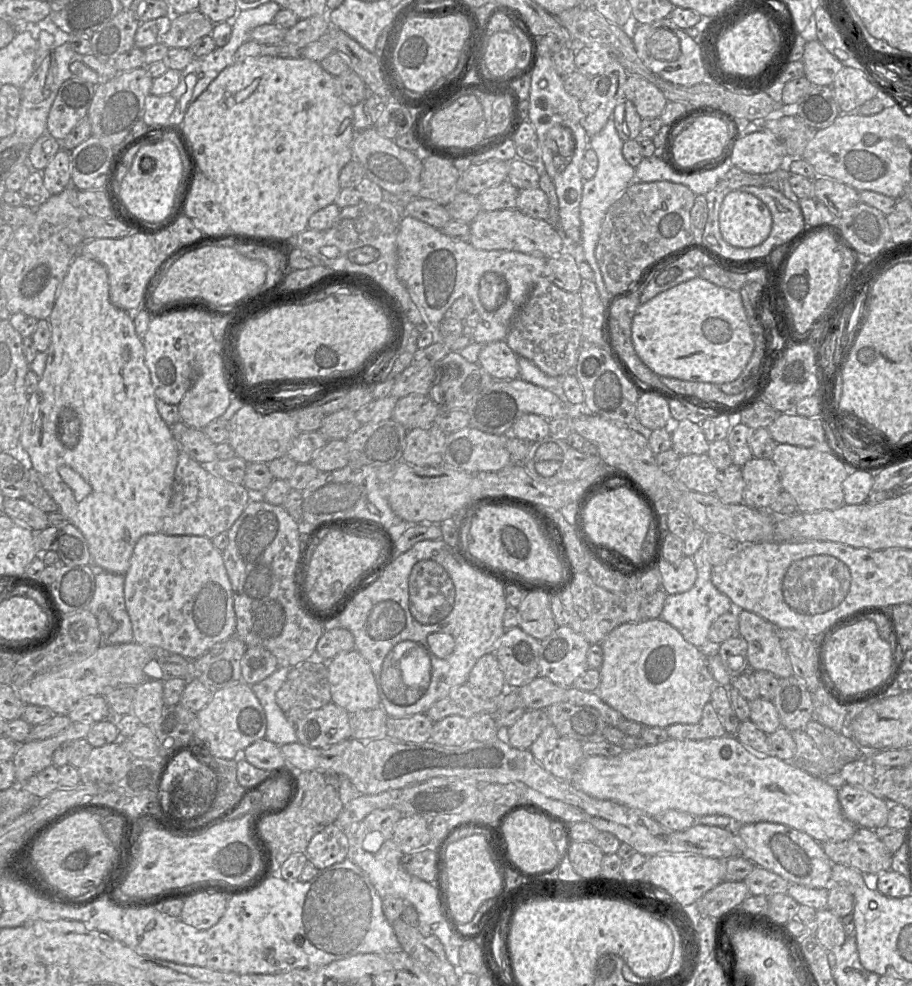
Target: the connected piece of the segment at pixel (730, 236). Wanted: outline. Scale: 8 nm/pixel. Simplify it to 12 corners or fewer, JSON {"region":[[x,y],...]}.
{"region":[[753,194],[721,204],[728,244],[752,248],[770,235],[772,215]]}

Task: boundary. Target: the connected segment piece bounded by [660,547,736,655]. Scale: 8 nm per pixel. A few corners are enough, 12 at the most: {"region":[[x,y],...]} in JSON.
{"region":[[701,547],[695,584],[666,595],[660,619],[707,655],[708,632],[736,609]]}

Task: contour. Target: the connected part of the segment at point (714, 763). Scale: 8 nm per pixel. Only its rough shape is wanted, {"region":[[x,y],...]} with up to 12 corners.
{"region":[[735,736],[585,757],[572,783],[652,817],[862,828],[836,788]]}

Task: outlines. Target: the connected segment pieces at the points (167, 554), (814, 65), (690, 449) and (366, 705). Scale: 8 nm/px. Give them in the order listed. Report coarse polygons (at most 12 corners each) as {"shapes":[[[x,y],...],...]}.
{"shapes":[[[139,538],[135,642],[195,660],[235,635],[212,539]],[[818,40],[806,43],[804,76],[830,86],[843,67]],[[682,420],[671,435],[680,456],[707,454],[700,424]],[[354,649],[327,662],[331,701],[355,714],[380,706]]]}

